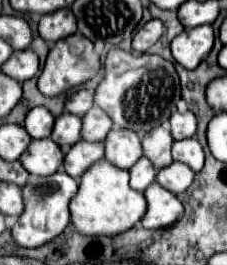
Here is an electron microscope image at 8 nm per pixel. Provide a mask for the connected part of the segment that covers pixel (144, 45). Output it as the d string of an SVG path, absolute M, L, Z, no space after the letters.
M150 20L150 22L142 24L132 38L132 50L134 52L146 52L152 44L158 42L162 32L164 32L164 24L160 20Z

